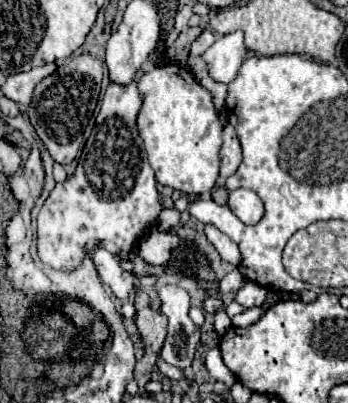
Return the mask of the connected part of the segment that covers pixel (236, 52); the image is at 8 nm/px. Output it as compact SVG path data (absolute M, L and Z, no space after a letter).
M238 29L234 33L220 35L216 39L216 43L206 49L206 53L202 57L208 65L208 73L214 81L230 83L238 75L240 65L248 57L248 49L244 45L244 33Z

